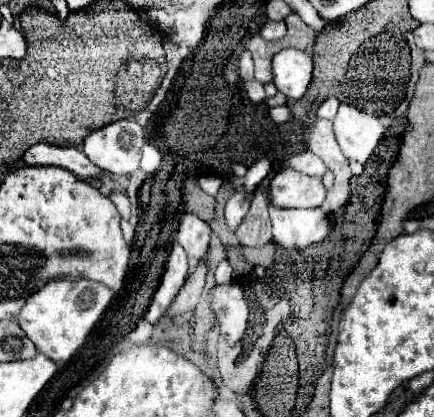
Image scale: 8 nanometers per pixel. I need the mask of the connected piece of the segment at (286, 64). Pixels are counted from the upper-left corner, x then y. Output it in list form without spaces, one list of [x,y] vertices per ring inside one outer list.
[[[282,49],[272,59],[272,81],[280,93],[300,99],[312,79],[312,55],[298,49]]]

